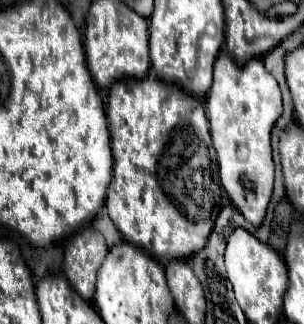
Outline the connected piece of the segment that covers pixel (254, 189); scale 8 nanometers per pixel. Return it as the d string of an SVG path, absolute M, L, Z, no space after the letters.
M221 53L213 67L213 85L207 93L205 111L217 151L221 185L233 207L239 209L253 227L259 227L273 195L271 129L283 111L279 85L263 67L261 59L251 59L239 67L229 55Z

